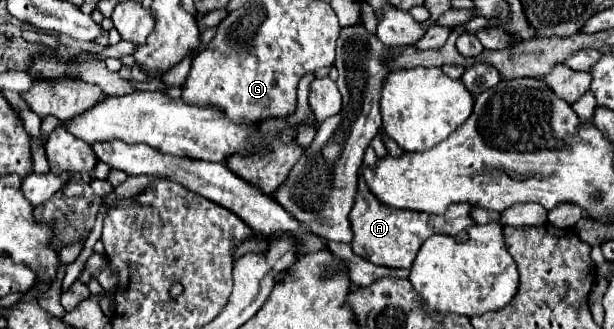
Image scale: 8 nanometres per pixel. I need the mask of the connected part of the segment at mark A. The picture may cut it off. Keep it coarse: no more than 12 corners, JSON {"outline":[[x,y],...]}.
{"outline":[[364,179],[350,211],[352,251],[410,269],[436,235],[466,237],[468,203],[430,215],[384,207]]}

